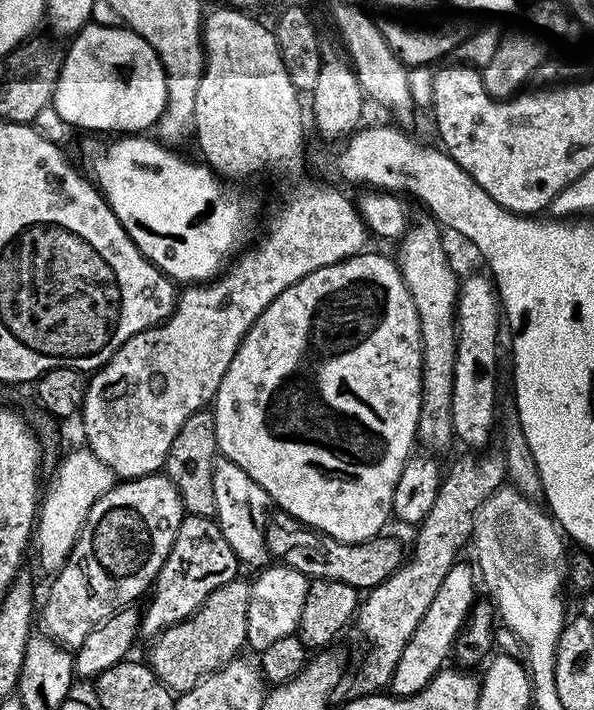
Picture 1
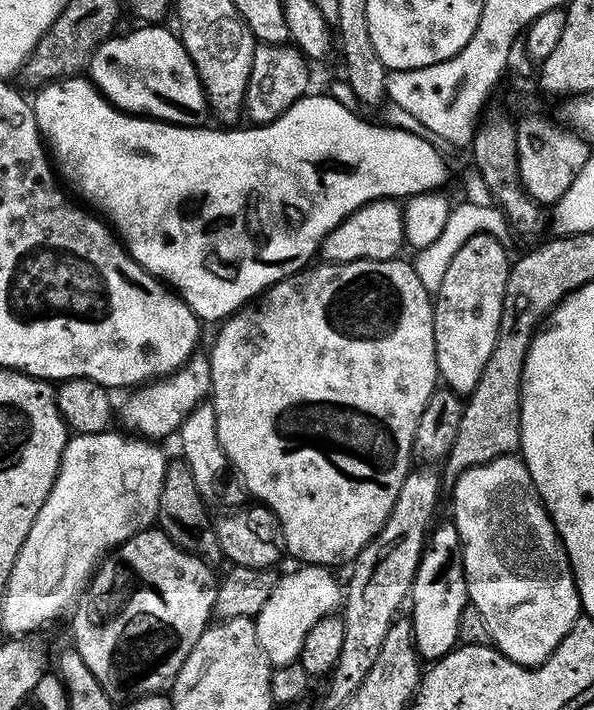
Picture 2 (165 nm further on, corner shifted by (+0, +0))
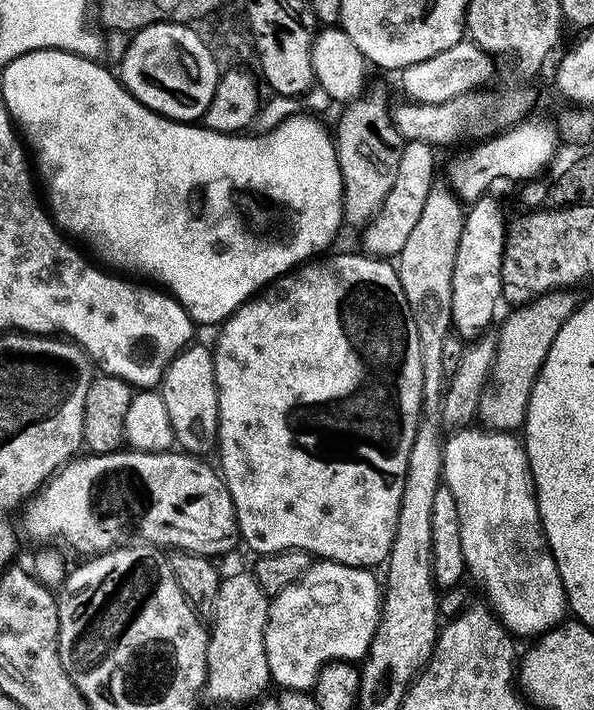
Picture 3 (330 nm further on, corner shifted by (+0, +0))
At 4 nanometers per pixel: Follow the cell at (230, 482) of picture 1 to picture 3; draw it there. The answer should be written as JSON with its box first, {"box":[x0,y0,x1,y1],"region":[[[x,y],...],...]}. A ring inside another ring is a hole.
{"box":[158,342,218,457],"region":[[[193,342],[183,348],[170,362],[164,379],[158,385],[161,398],[166,402],[166,414],[170,414],[170,426],[175,443],[192,456],[207,457],[208,451],[217,447],[218,390],[209,345]]]}

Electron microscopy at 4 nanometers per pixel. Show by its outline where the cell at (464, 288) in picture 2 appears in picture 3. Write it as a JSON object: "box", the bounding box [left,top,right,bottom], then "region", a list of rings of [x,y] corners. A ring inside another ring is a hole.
{"box":[452,194,506,342],"region":[[[489,194],[471,201],[464,214],[462,238],[458,242],[458,258],[454,258],[454,282],[452,283],[452,326],[455,335],[471,342],[485,335],[497,319],[496,307],[501,307],[502,258],[506,223],[500,204]]]}

